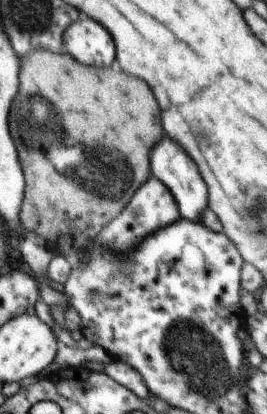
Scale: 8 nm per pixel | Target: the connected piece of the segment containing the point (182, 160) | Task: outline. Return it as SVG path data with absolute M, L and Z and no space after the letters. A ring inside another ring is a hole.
M165 137L159 145L155 145L155 153L151 153L151 165L153 165L153 175L170 186L178 201L182 217L201 222L201 213L207 209L207 203L209 203L209 191L197 163L189 157L189 153L179 143Z

